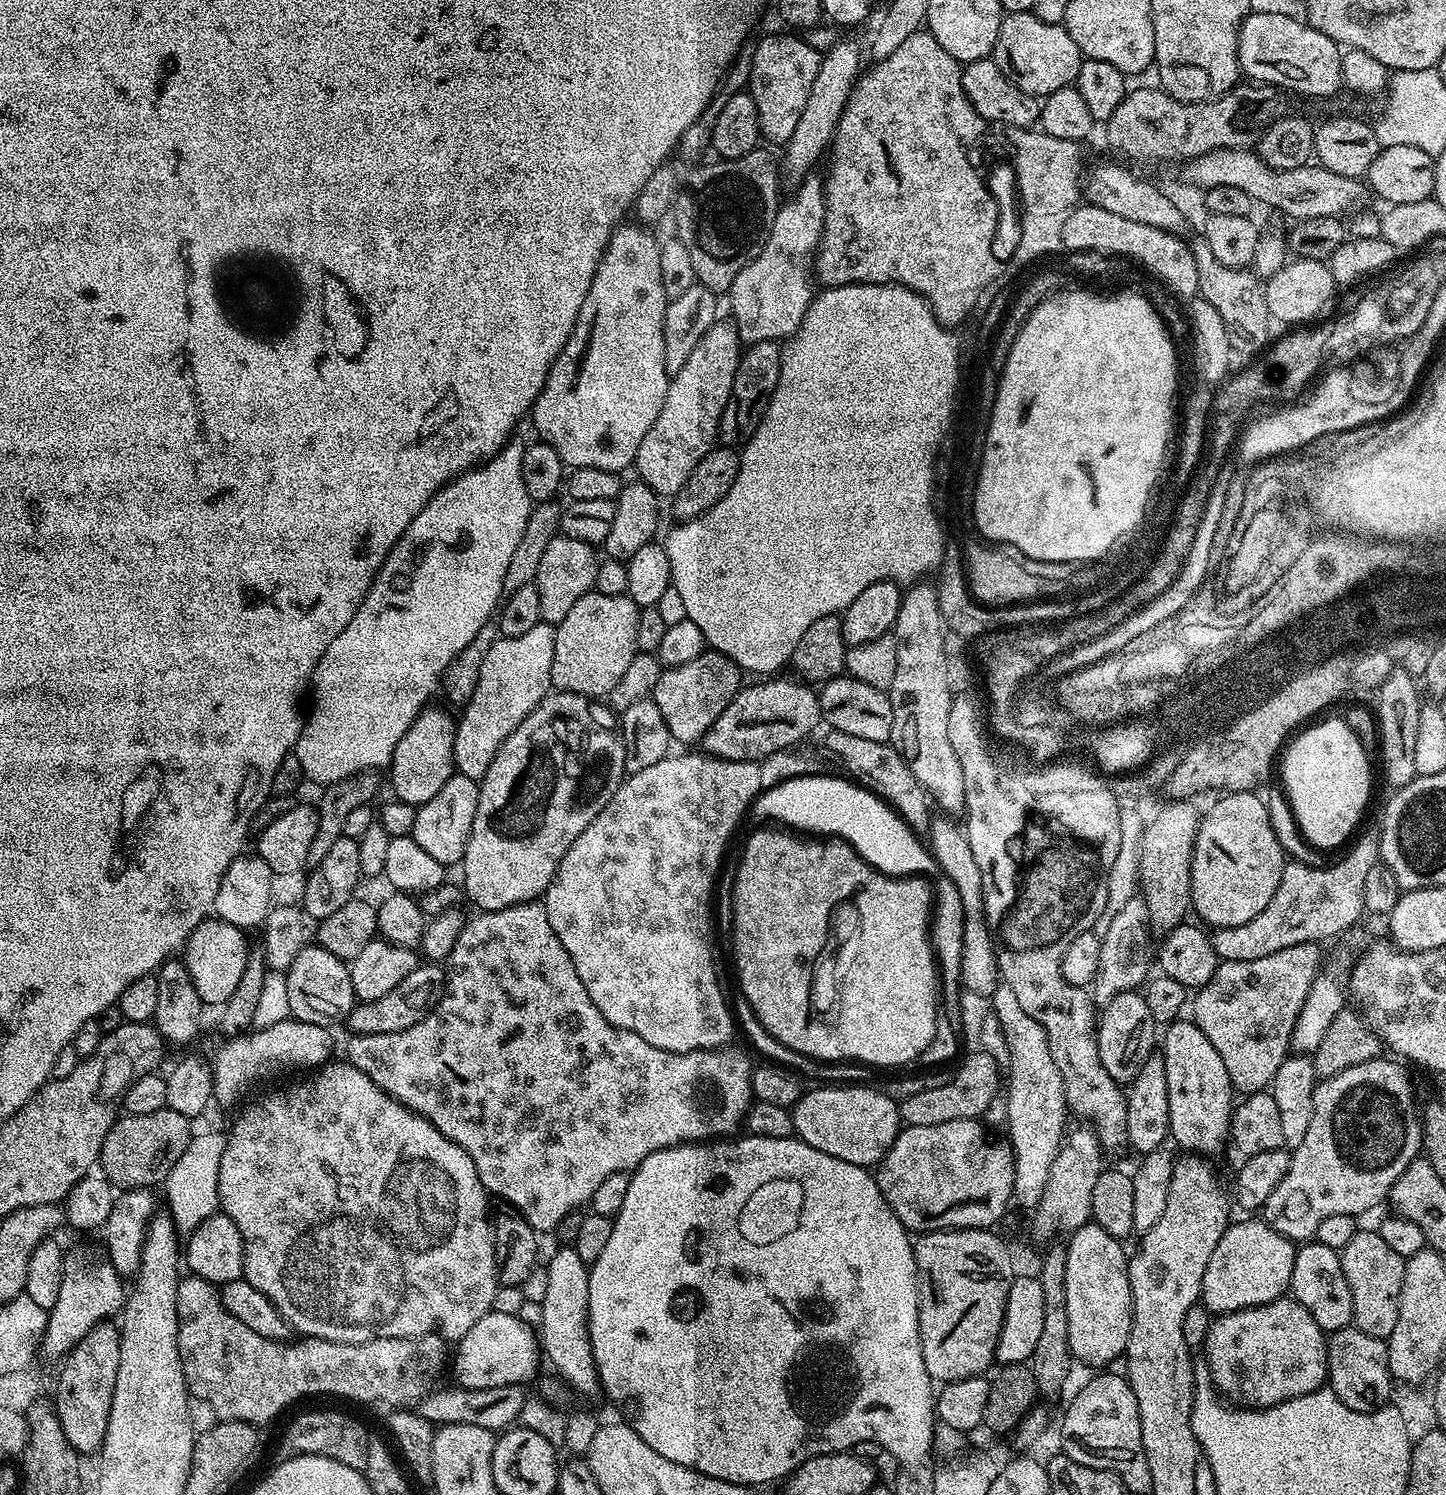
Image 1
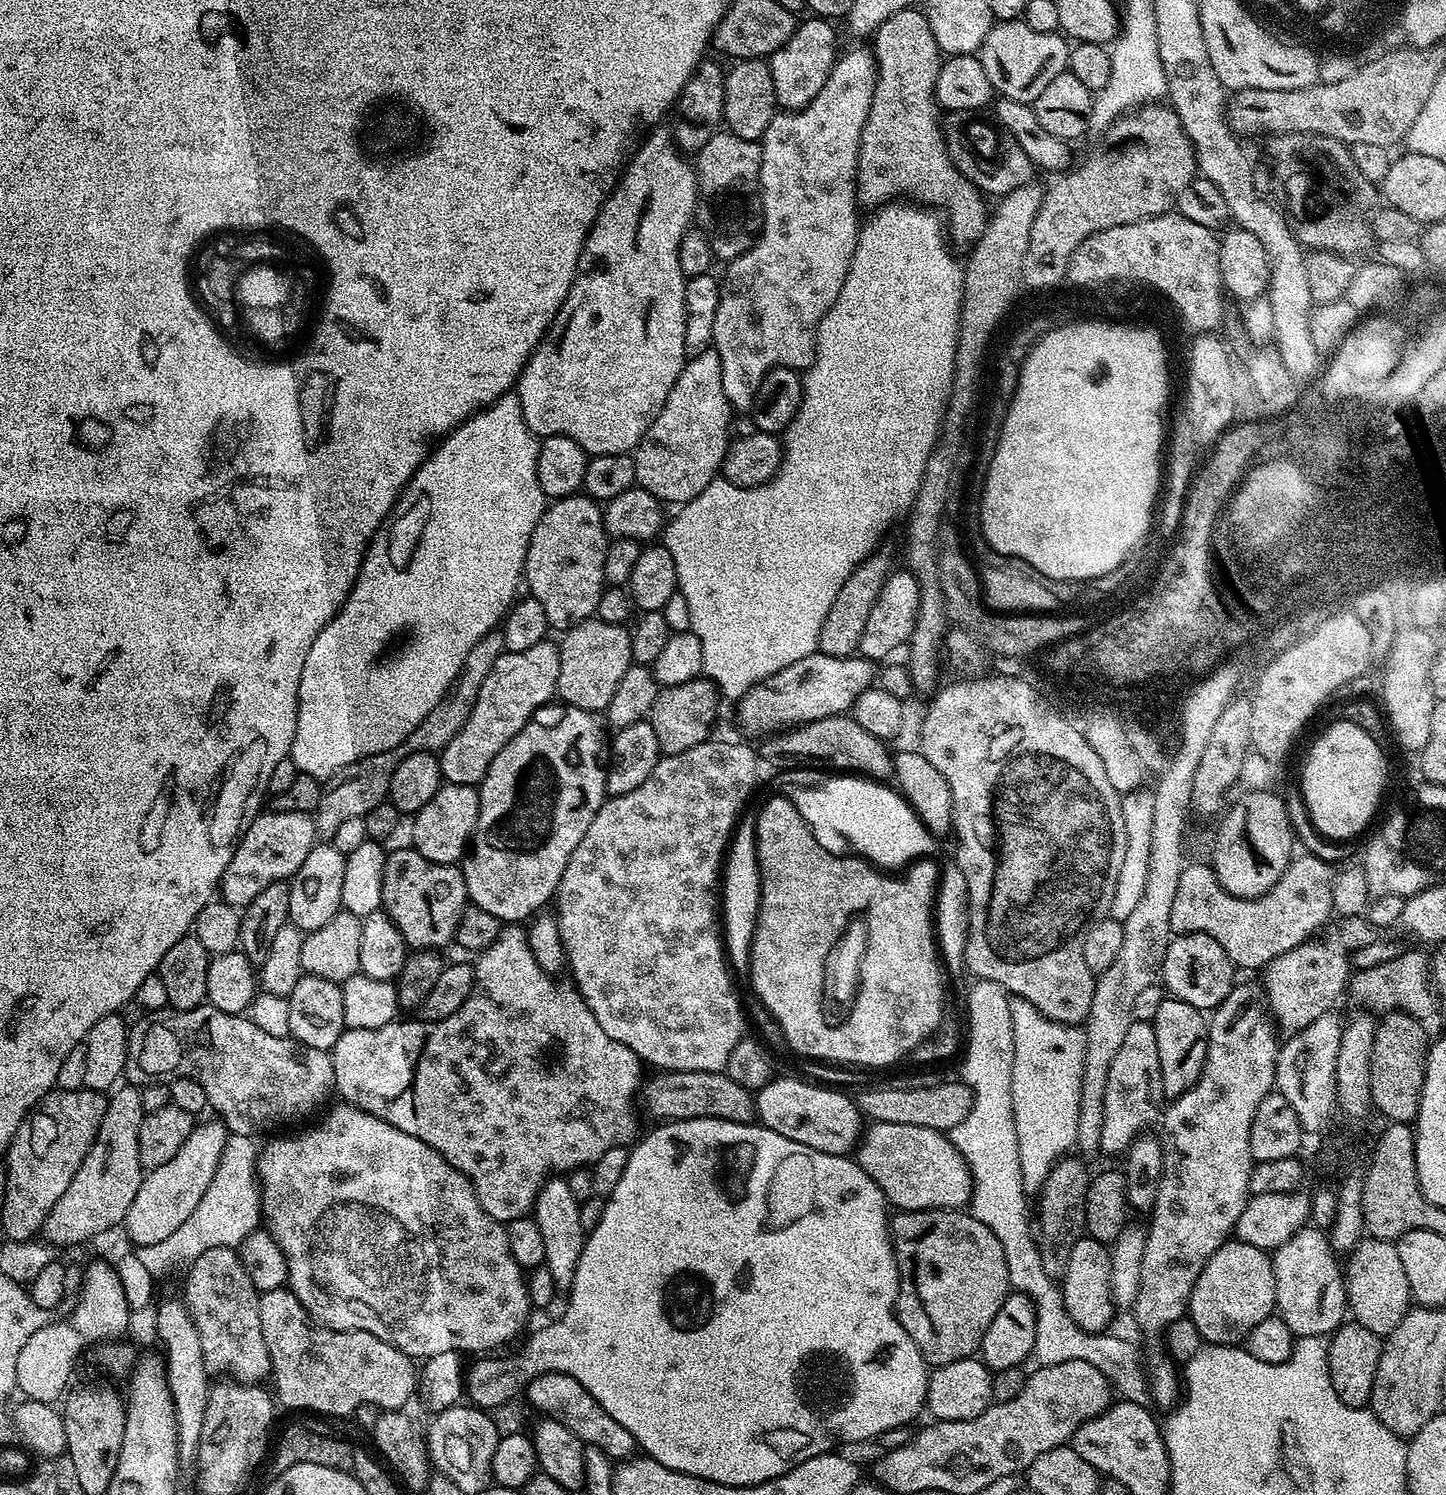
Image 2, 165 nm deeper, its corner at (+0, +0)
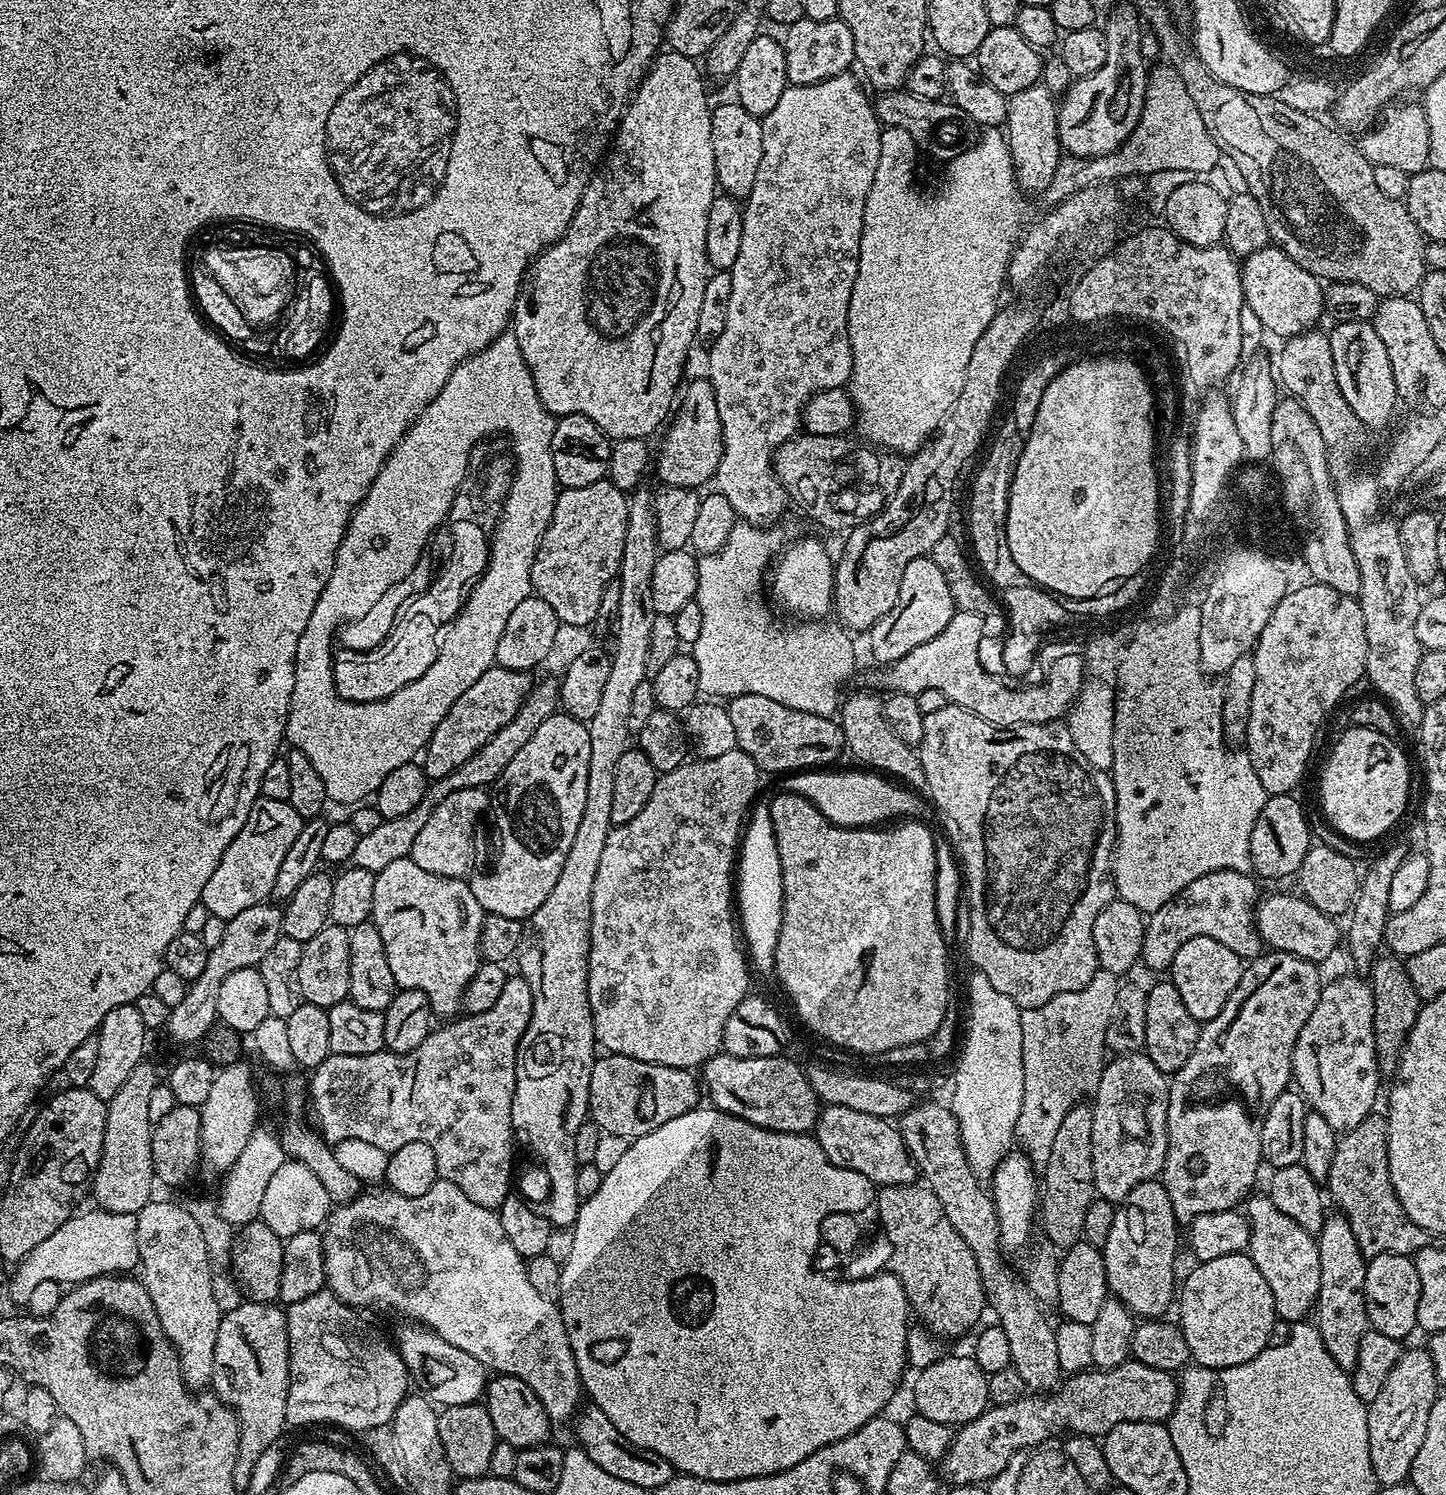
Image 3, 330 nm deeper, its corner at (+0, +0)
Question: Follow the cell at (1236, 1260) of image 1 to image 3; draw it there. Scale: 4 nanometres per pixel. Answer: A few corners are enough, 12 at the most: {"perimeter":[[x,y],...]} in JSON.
{"perimeter":[[1244,1252],[1201,1260],[1178,1323],[1202,1368],[1269,1347],[1274,1294]]}

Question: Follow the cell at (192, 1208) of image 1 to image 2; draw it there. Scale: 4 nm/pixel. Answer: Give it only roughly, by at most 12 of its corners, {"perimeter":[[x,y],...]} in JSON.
{"perimeter":[[227,1137],[196,1210],[135,1254],[155,1278],[262,1220],[258,1148]]}

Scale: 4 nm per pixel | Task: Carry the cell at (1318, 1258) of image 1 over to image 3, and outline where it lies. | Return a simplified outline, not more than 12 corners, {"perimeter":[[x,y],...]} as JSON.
{"perimeter":[[1266,1194],[1247,1197],[1246,1252],[1277,1317],[1318,1298],[1316,1237]]}

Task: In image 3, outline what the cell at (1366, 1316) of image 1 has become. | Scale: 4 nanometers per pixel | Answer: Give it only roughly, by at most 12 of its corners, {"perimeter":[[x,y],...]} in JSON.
{"perimeter":[[1378,1254],[1366,1266],[1371,1331],[1417,1331],[1416,1261]]}

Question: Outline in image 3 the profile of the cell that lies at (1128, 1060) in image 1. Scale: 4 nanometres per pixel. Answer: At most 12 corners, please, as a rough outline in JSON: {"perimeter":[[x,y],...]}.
{"perimeter":[[1143,1051],[1090,1100],[1094,1186],[1119,1202],[1163,1173],[1169,1077]]}

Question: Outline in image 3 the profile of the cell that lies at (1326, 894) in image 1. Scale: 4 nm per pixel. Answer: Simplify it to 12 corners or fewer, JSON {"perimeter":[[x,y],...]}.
{"perimeter":[[1249,873],[1194,878],[1147,917],[1142,964],[1171,969],[1190,938],[1262,952]]}

